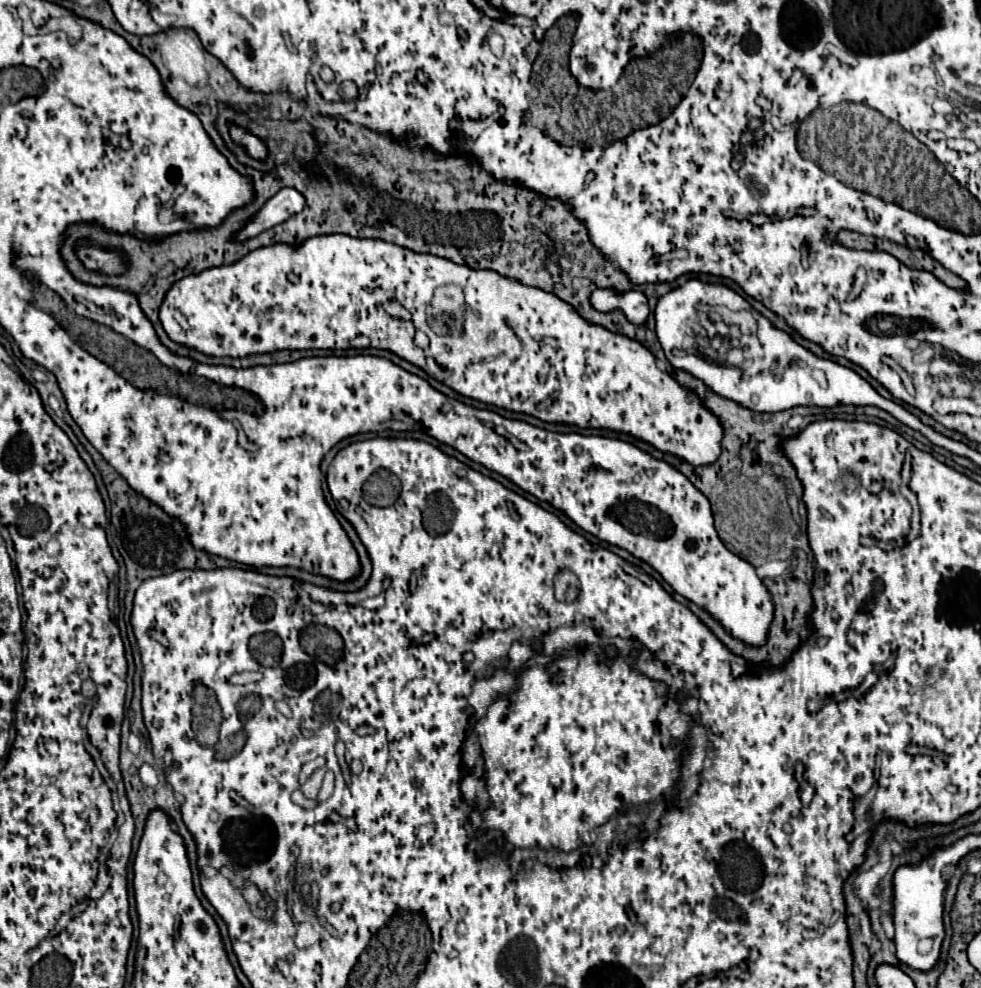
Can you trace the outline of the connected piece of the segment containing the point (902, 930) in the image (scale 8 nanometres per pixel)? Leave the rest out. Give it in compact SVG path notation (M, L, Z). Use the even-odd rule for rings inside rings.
M935 850L929 858L921 860L919 864L899 866L893 874L893 924L895 924L895 954L899 962L909 964L915 970L931 970L939 960L941 942L945 938L943 928L943 894L945 894L945 880L941 878L941 868L945 864L957 864L961 856L951 856L949 850ZM921 940L933 940L933 950L927 954L919 952Z

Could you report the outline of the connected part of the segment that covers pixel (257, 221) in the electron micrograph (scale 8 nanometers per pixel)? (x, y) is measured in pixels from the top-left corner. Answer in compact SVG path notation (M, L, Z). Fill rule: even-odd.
M281 188L271 200L267 200L267 204L257 212L257 216L241 232L235 234L235 238L237 240L253 238L263 230L285 222L289 216L301 212L303 208L305 208L305 196L299 190Z

